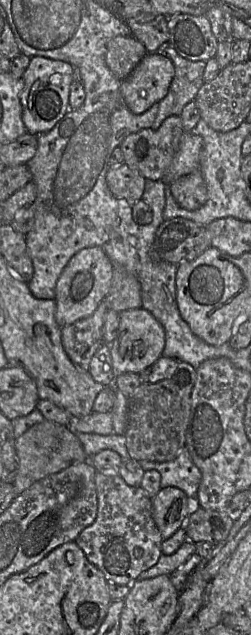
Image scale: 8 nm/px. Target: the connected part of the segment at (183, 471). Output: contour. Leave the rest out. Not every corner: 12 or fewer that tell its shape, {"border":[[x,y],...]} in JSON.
{"border":[[185,446],[171,461],[138,462],[161,475],[160,487],[177,487],[197,502],[202,478]]}

